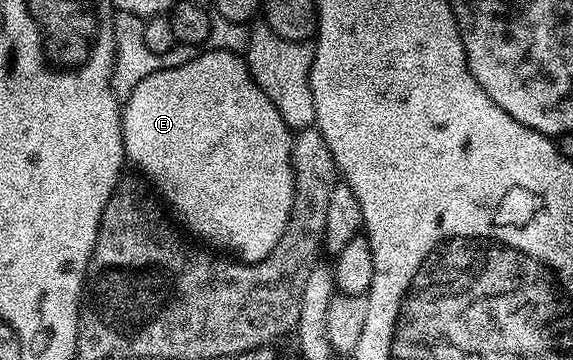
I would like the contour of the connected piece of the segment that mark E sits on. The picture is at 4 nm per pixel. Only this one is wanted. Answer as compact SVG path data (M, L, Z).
M208 47L197 52L190 62L183 63L180 67L154 71L152 75L142 79L138 83L138 87L134 87L130 99L123 102L122 120L124 123L125 158L131 164L133 161L145 173L143 176L150 182L151 188L159 194L163 204L169 210L172 208L176 212L177 218L175 217L175 220L177 222L184 221L185 227L189 229L187 232L193 238L201 237L202 240L209 241L209 243L204 242L209 246L217 245L217 247L212 247L223 251L225 254L235 255L245 263L266 259L266 255L270 255L270 251L274 251L274 247L278 247L278 239L282 239L282 231L286 231L288 226L292 200L296 194L296 180L292 170L293 134L290 132L288 124L282 119L282 115L278 115L278 107L274 107L274 103L270 103L270 99L266 99L262 87L258 87L258 83L254 83L254 79L248 70L247 60L239 52Z

